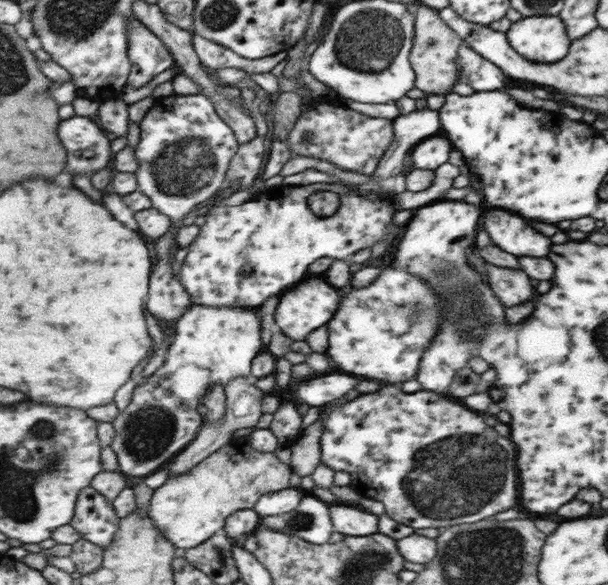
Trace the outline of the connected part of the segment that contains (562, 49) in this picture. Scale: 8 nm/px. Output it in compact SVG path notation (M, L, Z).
M526 16L512 22L506 31L509 44L529 62L551 64L568 54L571 42L564 22L555 16Z

